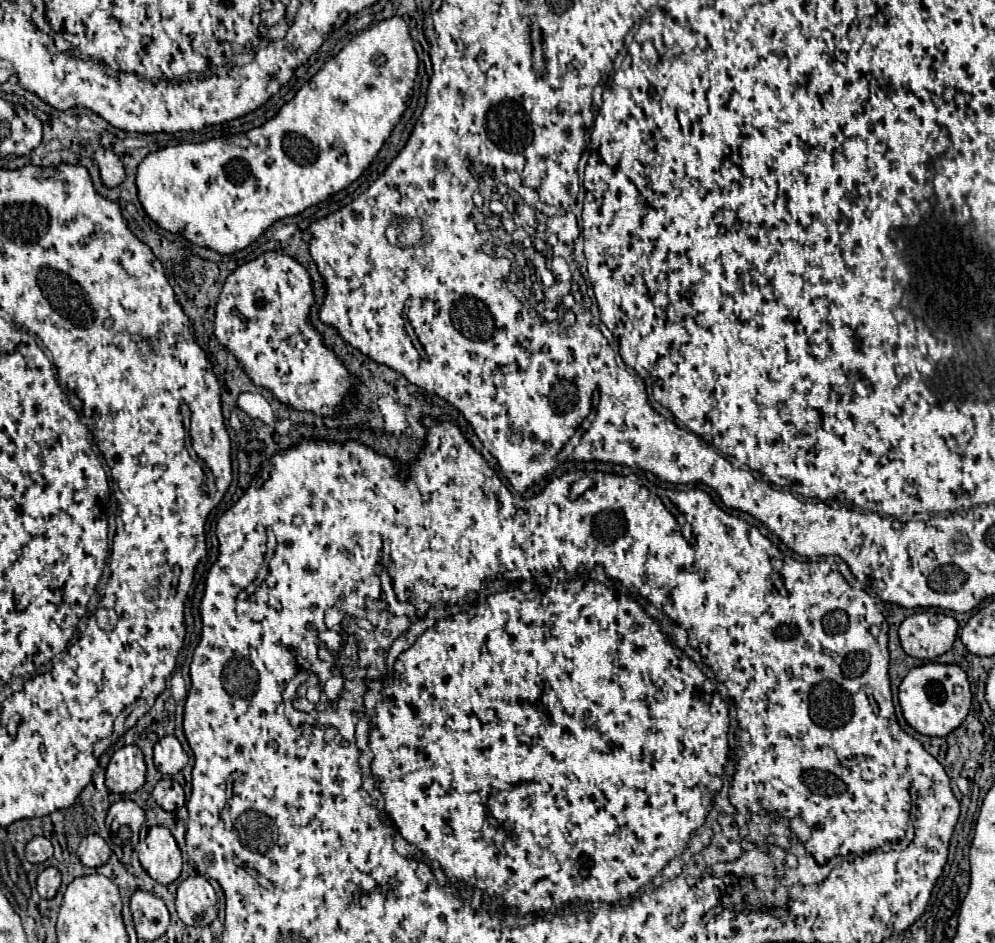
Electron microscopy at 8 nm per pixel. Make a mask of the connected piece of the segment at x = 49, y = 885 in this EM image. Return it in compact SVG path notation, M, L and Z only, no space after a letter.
M46 868L38 876L38 894L40 898L54 898L62 882L62 874L58 868Z

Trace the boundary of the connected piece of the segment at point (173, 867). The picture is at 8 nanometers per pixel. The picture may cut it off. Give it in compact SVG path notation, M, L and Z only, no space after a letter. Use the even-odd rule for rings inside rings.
M154 826L148 830L140 846L140 864L158 884L170 884L180 876L182 854L168 828Z

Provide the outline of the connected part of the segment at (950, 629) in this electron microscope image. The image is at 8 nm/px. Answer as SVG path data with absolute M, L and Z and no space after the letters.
M918 612L908 616L900 628L900 644L908 656L934 660L948 652L956 640L958 622L942 612Z

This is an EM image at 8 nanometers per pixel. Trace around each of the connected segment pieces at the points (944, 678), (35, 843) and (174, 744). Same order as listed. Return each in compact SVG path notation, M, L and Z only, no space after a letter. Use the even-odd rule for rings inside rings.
M928 662L918 668L912 668L906 674L898 688L898 700L904 720L916 732L924 736L948 736L964 722L972 704L972 694L968 678L960 666Z
M34 836L28 844L26 844L26 860L28 862L44 862L52 856L52 844L50 840L46 840L44 836Z
M164 736L154 744L154 764L162 774L178 774L188 762L188 754L176 736Z

